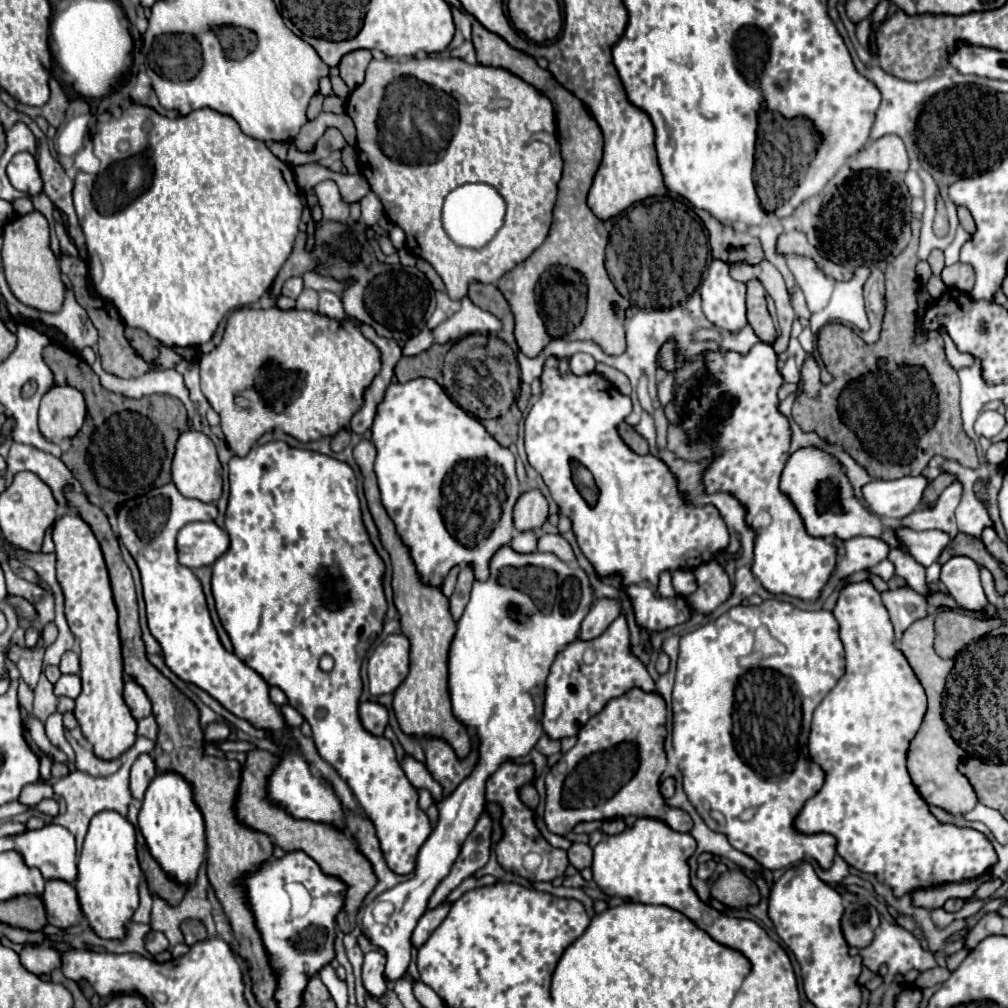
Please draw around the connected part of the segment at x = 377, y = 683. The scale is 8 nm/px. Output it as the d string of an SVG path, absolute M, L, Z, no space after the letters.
M402 633L388 635L370 655L368 683L372 695L394 693L408 675L410 643Z

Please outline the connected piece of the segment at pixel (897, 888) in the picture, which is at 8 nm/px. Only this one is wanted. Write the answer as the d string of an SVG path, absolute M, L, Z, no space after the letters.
M870 581L846 585L838 595L834 617L840 623L840 639L846 649L846 673L822 699L812 717L808 755L824 771L824 785L804 803L794 819L794 829L806 835L834 835L838 839L838 855L854 869L874 873L882 883L892 887L896 897L920 887L966 881L986 873L996 863L996 851L990 841L974 829L938 823L906 771L908 745L926 713L926 693L902 651L894 647L892 623L880 593Z

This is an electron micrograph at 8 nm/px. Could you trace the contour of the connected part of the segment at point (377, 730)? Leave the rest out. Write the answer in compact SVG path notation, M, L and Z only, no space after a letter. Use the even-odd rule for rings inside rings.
M366 701L360 705L360 721L372 735L382 735L384 727L388 725L388 711L376 701Z

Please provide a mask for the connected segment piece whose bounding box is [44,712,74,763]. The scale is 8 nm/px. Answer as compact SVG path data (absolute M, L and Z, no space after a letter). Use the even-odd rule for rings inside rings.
M55 712L54 715L50 715L44 723L46 734L53 745L56 745L58 749L62 749L68 757L70 757L70 763L74 761L74 751L70 747L70 743L66 741L64 737L64 725L62 725L62 715Z

